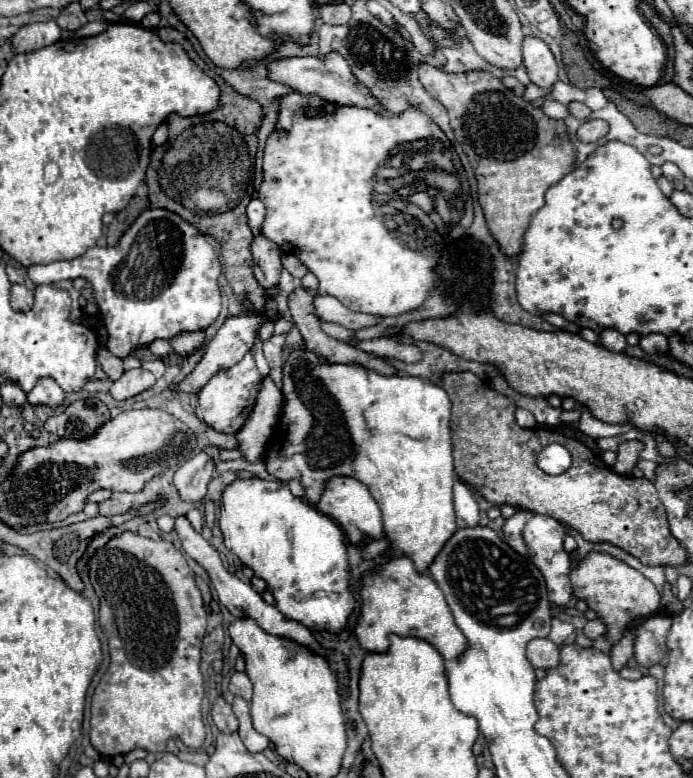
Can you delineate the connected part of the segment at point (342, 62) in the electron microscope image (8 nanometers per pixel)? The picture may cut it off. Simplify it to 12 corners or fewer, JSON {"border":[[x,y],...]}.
{"border":[[285,57],[267,77],[331,105],[375,113],[381,101],[355,81],[347,59]]}

